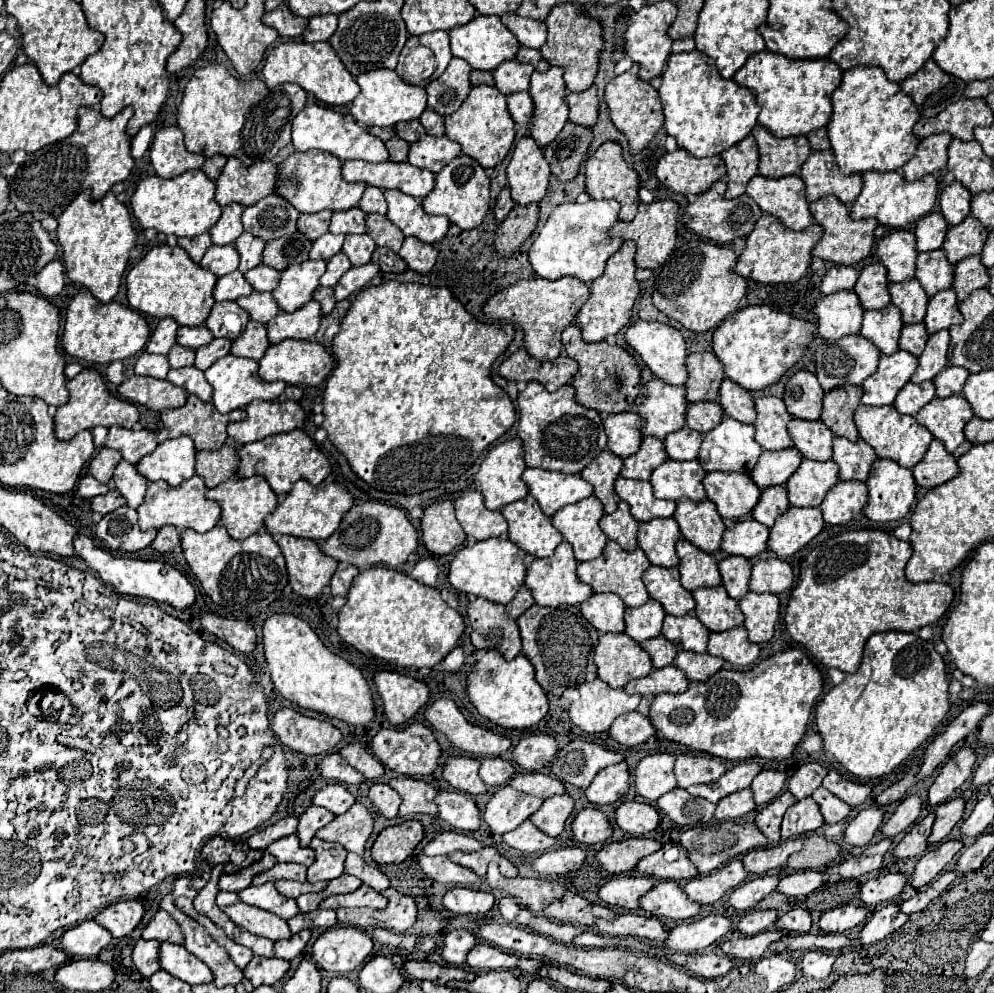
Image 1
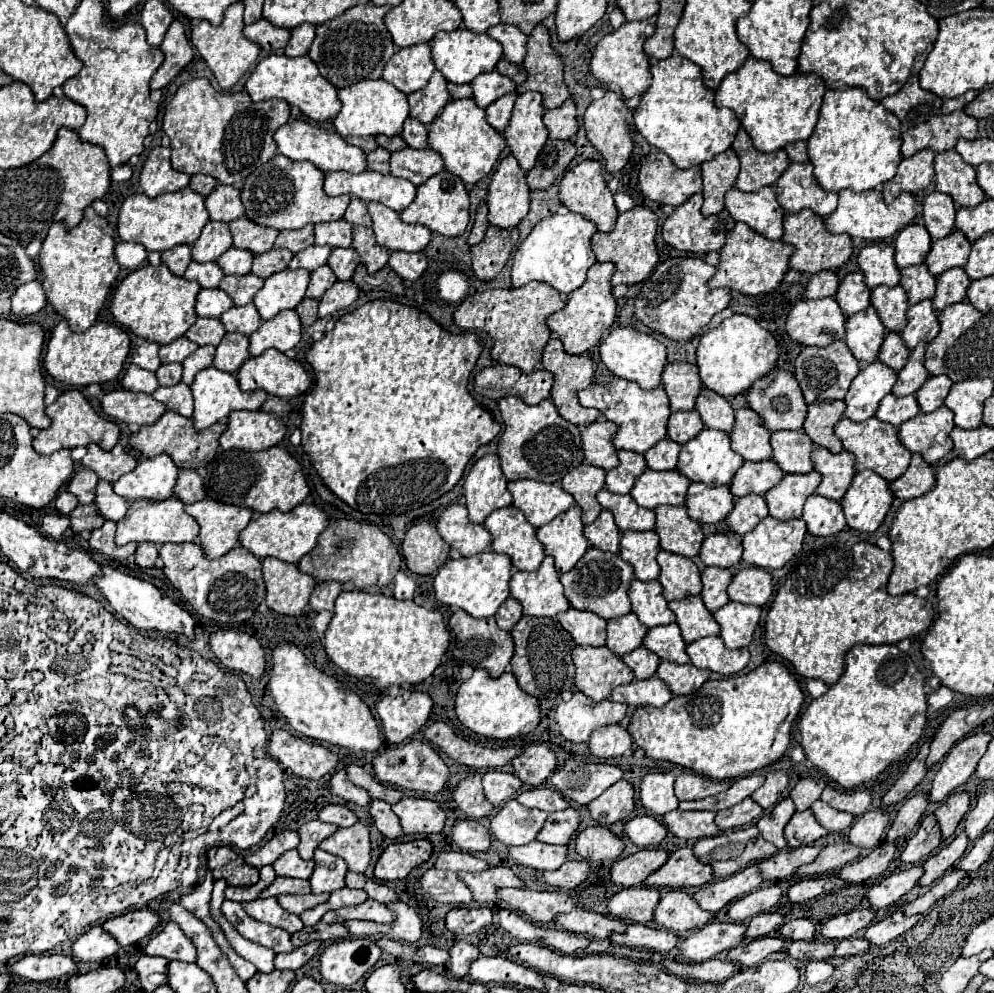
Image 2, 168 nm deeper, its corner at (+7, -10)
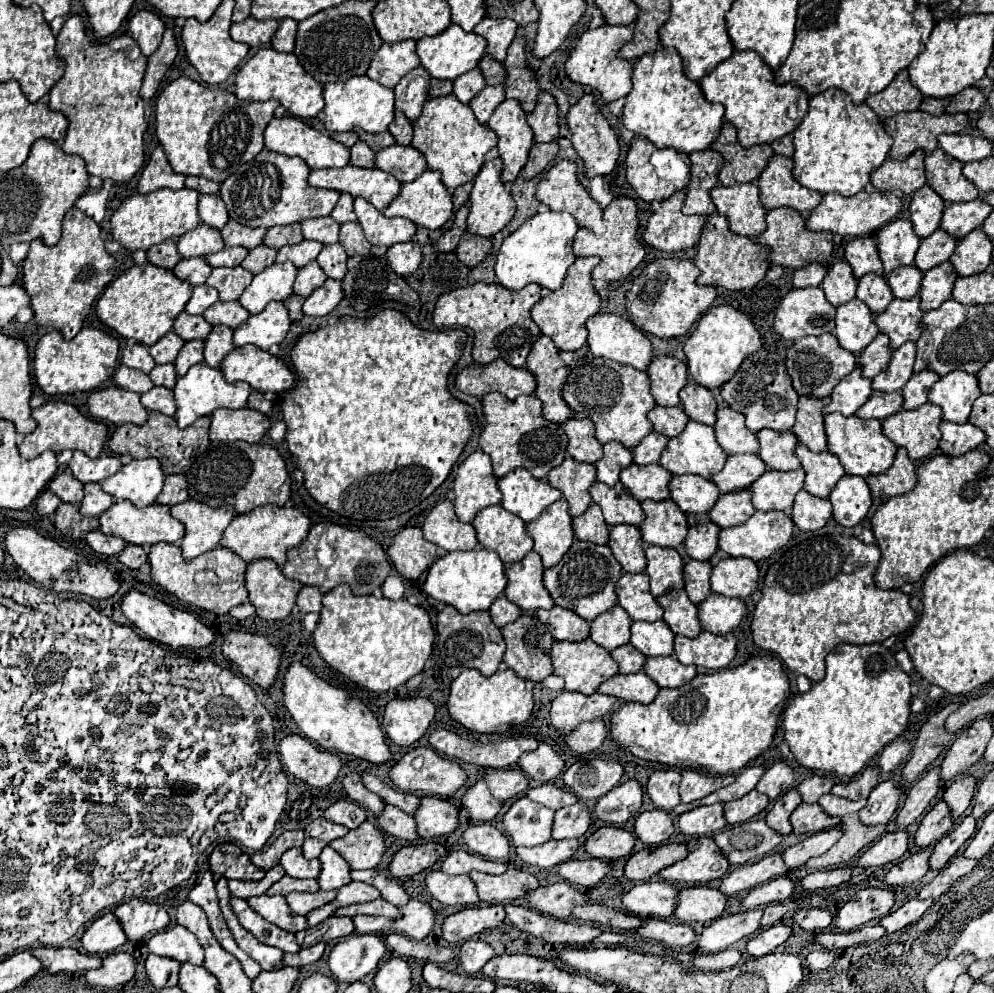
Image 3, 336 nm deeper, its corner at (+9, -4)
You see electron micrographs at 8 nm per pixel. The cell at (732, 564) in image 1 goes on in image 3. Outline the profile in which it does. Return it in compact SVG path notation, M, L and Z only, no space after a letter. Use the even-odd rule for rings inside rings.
M688 560L684 564L684 588L694 604L700 604L708 594L712 594L712 590L708 588L710 572L712 572L710 562Z

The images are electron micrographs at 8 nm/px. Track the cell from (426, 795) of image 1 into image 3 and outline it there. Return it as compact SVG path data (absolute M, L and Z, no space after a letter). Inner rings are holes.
M422 798L420 808L416 810L418 834L424 840L432 840L444 834L452 834L458 828L458 810L448 800L442 798Z

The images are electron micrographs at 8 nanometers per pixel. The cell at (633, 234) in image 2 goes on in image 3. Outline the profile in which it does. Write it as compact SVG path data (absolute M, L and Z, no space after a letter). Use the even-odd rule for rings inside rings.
M628 196L614 198L606 208L604 208L604 224L606 230L596 236L594 232L588 232L588 228L580 228L574 236L572 250L576 256L598 256L600 264L592 270L592 280L606 280L606 282L616 282L624 280L642 260L644 260L644 246L636 238L638 232L638 218L636 218L636 202Z

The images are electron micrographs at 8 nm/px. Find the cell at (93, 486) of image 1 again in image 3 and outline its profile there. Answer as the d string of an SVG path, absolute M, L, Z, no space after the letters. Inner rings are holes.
M42 492L38 496L38 500L36 500L36 512L44 514L44 516L52 514L54 508L58 508L58 506L60 506L60 498L56 494L52 494L52 492Z

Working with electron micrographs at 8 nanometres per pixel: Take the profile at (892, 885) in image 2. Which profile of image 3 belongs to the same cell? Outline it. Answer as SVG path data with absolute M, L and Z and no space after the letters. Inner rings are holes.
M932 846L922 848L920 852L900 860L898 864L892 866L892 870L886 876L886 884L888 886L902 886L902 884L916 884L920 882L920 878L928 872L928 860L932 856Z

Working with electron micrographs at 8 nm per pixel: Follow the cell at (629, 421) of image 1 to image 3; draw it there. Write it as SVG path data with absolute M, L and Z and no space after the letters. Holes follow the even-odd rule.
M570 418L562 424L566 436L568 436L568 448L566 452L578 460L578 462L588 462L596 464L602 454L602 446L596 442L594 432L592 432L592 422L584 418Z

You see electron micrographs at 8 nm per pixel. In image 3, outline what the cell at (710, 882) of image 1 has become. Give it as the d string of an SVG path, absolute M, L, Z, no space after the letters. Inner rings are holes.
M780 852L768 854L762 860L758 860L756 864L746 864L746 866L738 866L734 868L730 874L726 874L720 882L720 890L726 896L744 892L744 890L752 890L764 882L768 882L770 878L788 874L788 868L782 860Z

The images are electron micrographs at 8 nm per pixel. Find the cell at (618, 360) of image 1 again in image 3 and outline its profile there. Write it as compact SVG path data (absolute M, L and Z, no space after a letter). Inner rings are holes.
M540 336L526 358L526 368L536 378L534 394L542 402L542 416L556 424L562 424L564 420L572 418L574 412L564 404L560 396L560 388L568 372L562 360L558 358L556 346L548 342L544 336Z

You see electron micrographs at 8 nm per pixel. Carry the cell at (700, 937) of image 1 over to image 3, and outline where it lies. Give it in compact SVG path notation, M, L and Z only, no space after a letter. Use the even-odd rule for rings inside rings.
M756 908L712 920L698 936L698 946L706 952L720 952L730 948L732 944L754 934L760 928L762 912L764 912L762 908Z

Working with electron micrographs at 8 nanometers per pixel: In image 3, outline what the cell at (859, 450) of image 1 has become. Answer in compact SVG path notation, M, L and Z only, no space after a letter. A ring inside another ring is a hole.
M798 444L796 456L800 458L802 470L806 472L804 490L808 490L812 496L828 498L828 492L832 492L838 480L846 474L840 466L840 460L836 460L836 456L830 452L812 452Z

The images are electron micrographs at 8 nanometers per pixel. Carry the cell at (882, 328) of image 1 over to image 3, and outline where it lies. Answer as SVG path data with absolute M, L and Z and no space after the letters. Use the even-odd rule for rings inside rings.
M854 298L836 308L836 338L844 350L860 354L876 334L874 318L862 300Z

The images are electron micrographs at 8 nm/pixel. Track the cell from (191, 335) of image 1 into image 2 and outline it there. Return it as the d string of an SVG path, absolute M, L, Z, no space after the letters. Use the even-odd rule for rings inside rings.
M182 336L182 338L174 340L172 344L160 346L160 360L166 362L166 364L168 362L182 362L186 356L190 356L196 350L198 350L198 346Z

